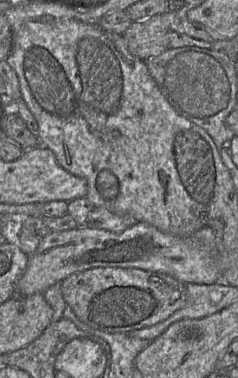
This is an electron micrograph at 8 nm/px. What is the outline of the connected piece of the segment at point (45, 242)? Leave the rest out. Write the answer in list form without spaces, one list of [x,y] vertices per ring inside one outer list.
[[[137,222],[121,233],[89,227],[50,232],[40,241],[36,251],[28,256],[26,271],[16,283],[16,296],[18,297],[27,297],[35,293],[43,294],[50,286],[61,283],[72,274],[97,267],[137,268],[144,271],[165,273],[185,284],[214,284],[220,277],[218,265],[203,247],[197,246],[191,239],[164,233],[143,222]]]

